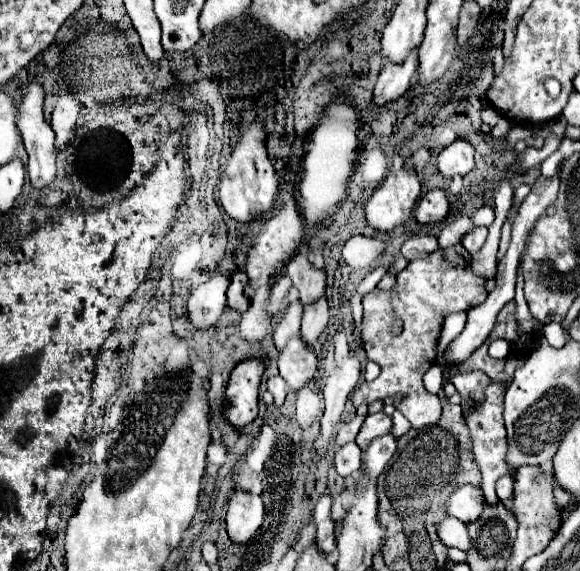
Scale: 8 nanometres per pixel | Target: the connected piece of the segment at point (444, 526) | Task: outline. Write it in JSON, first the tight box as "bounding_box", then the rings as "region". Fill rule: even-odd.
{"bounding_box":[437,516,471,550],"region":[[[447,516],[439,522],[437,536],[445,546],[455,546],[459,550],[469,550],[471,540],[467,538],[467,528],[461,520],[455,520],[453,516]]]}

